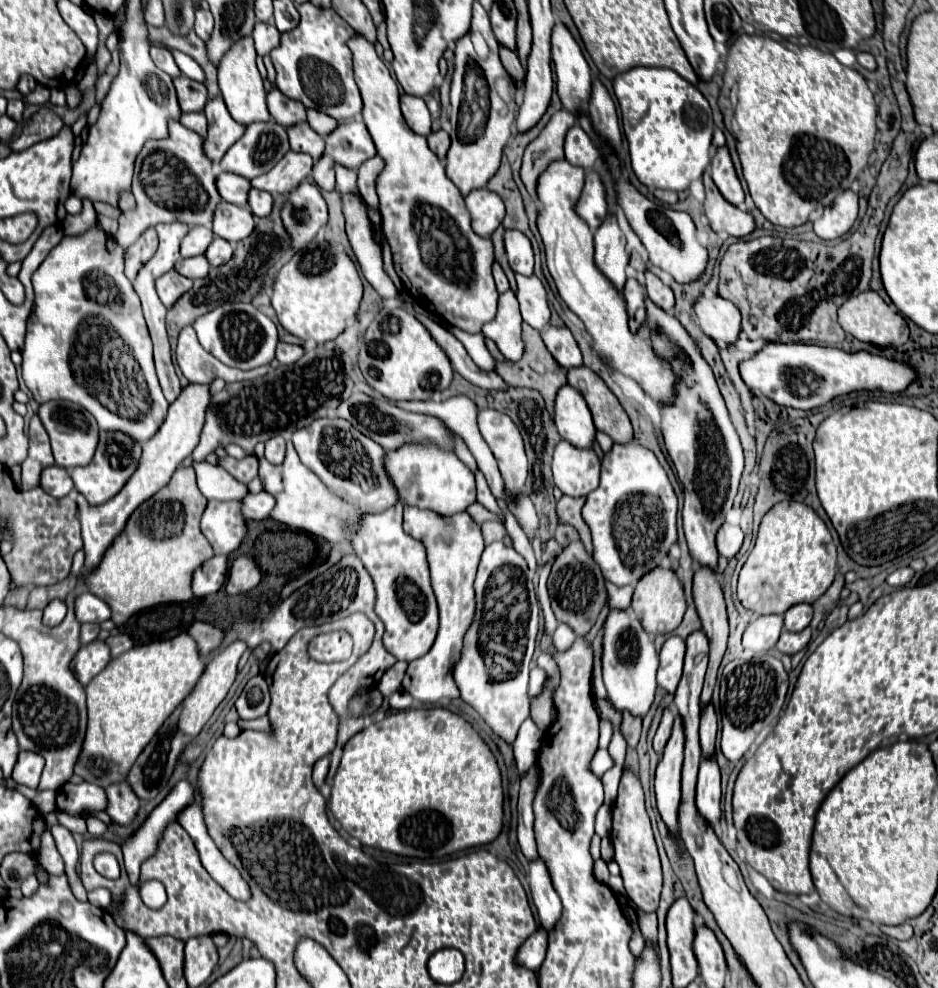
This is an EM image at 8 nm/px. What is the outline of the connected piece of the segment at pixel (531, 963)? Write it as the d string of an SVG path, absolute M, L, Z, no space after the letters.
M537 928L537 932L531 934L527 938L527 942L521 946L521 950L517 954L517 962L525 964L529 970L537 970L541 966L541 962L545 960L545 942L547 942L545 930Z

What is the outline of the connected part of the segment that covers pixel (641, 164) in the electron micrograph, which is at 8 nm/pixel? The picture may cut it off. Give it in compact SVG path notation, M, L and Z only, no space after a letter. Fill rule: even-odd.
M631 68L623 74L613 78L613 92L621 108L623 130L629 142L629 156L631 168L641 184L649 190L685 190L691 180L699 180L703 170L709 164L709 150L711 150L711 136L713 136L713 116L709 102L703 94L683 80L677 72L667 68Z

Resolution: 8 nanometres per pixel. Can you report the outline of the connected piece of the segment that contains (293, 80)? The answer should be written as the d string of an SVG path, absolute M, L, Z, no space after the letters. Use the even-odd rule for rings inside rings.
M311 2L299 6L301 22L297 28L281 34L281 44L271 52L277 70L277 88L291 100L299 100L305 108L321 110L337 120L349 120L361 112L361 96L353 80L351 52L347 40L353 28L335 12L319 10Z

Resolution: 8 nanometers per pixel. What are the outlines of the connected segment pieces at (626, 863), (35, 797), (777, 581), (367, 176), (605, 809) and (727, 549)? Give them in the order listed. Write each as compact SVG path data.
M625 768L621 776L619 796L615 800L615 810L613 810L611 842L615 848L615 862L621 868L625 894L641 910L655 912L659 906L659 892L661 892L661 862L659 862L659 852L657 852L655 838L653 838L651 820L645 810L641 780L631 768Z
M17 785L16 789L33 802L33 805L35 805L42 816L56 809L55 791L46 790L39 792L37 789L30 789L24 785Z
M779 502L761 520L755 546L739 572L737 596L739 602L759 614L785 614L787 608L799 602L815 602L833 582L837 572L837 548L827 530L827 524L817 516L817 512L801 502Z
M375 156L371 160L367 160L361 168L359 168L359 192L363 196L363 200L373 206L373 210L379 210L379 200L377 200L377 176L381 174L381 170L385 168L385 160L381 156Z
M603 804L595 816L595 832L603 838L609 836L609 830L611 830L611 806Z
M725 522L717 532L717 550L725 558L733 558L743 544L743 532L739 526Z

